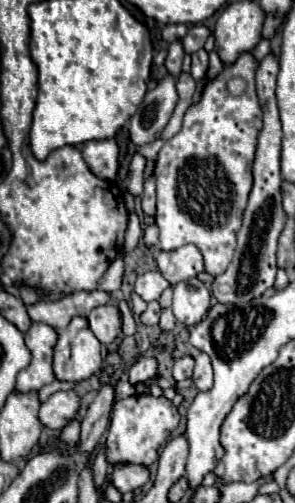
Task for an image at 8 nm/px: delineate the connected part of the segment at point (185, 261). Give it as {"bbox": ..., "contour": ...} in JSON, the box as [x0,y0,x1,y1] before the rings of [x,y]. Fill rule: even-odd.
{"bbox":[157,244,205,286],"contour":[[[193,244],[181,246],[171,252],[159,252],[157,266],[159,266],[159,272],[163,274],[163,278],[167,282],[171,282],[173,286],[183,282],[185,278],[193,278],[193,276],[205,272],[203,254]]]}

